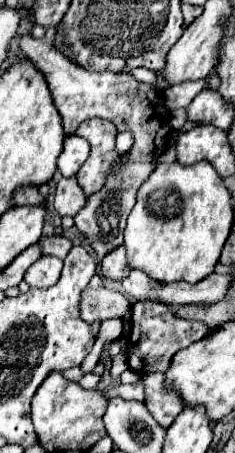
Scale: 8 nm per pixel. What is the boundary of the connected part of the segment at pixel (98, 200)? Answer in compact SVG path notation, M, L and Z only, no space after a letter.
M50 28L44 38L34 40L32 36L24 36L20 40L22 52L40 68L44 74L54 104L62 116L62 126L66 134L74 134L74 130L90 118L104 118L110 120L118 132L128 130L134 138L134 146L124 154L122 162L116 164L106 176L106 182L102 190L90 194L86 198L84 208L80 214L74 216L76 228L90 240L94 254L102 258L108 254L108 250L122 244L122 234L126 228L126 218L136 202L136 192L140 184L152 174L154 166L158 164L158 158L164 154L170 142L170 112L166 108L166 98L160 90L156 90L152 84L138 82L128 72L96 72L86 70L66 58L60 50L54 46L56 30Z

